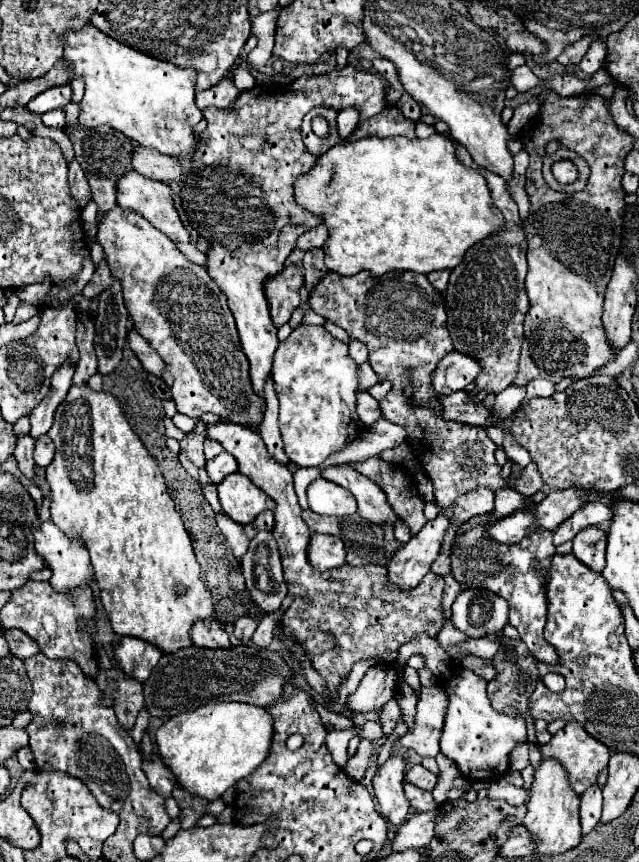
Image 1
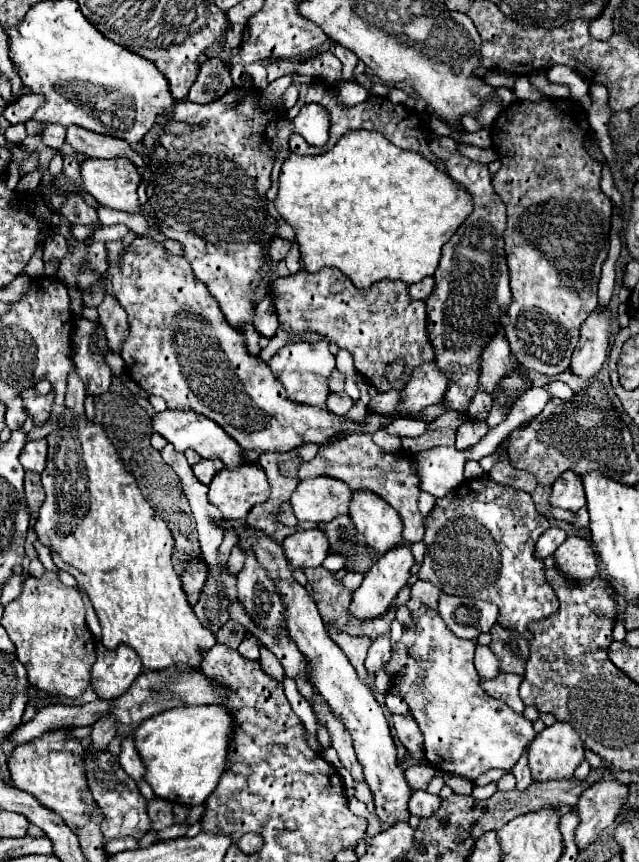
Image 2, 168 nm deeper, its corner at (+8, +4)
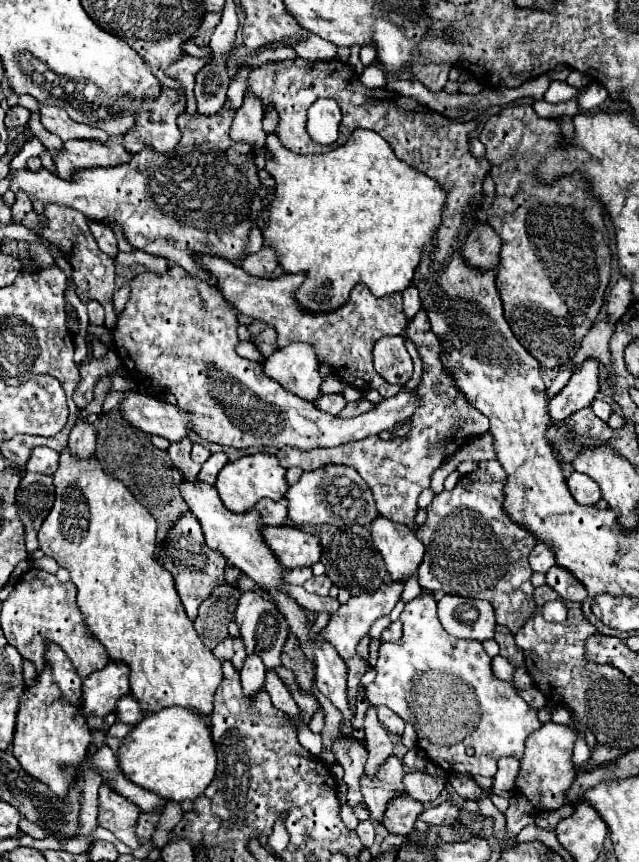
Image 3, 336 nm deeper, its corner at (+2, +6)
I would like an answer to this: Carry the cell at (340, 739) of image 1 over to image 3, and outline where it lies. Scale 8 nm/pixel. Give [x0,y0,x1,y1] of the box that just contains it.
[234,591,290,669]

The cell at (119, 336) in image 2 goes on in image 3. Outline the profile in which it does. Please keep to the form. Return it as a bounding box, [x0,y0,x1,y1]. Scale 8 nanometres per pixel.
[22,205,116,329]

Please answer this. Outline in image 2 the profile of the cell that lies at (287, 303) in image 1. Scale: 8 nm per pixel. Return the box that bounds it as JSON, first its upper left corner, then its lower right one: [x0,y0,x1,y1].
[254,295,278,337]

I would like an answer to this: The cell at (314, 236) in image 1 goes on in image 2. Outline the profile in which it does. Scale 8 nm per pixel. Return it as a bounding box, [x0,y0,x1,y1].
[270,237,292,261]

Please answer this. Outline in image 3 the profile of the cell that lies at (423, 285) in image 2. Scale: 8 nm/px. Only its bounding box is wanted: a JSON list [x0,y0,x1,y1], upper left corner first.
[404,287,420,319]

